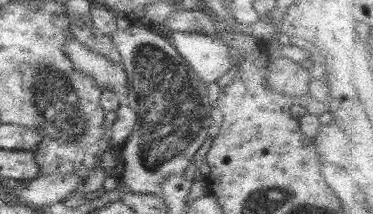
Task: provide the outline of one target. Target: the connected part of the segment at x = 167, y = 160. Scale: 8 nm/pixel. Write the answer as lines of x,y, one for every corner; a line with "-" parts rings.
141,23
132,24
126,30
117,29
111,42
121,57
121,67
126,74
128,107
137,118
132,133
121,149
122,176
117,179
119,185
126,187
128,192
160,196
160,181
182,173
207,138
206,131
213,123
209,115
213,104
206,99
207,93
202,93
206,91
206,85
186,66
185,59
172,47
169,40
152,29
147,30

